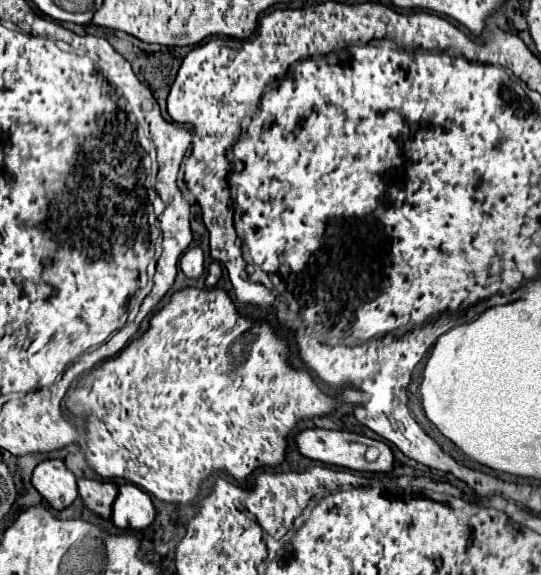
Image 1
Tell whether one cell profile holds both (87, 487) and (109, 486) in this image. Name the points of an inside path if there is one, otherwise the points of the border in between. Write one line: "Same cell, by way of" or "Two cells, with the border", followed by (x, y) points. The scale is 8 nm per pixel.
Same cell, by way of (98, 492)

